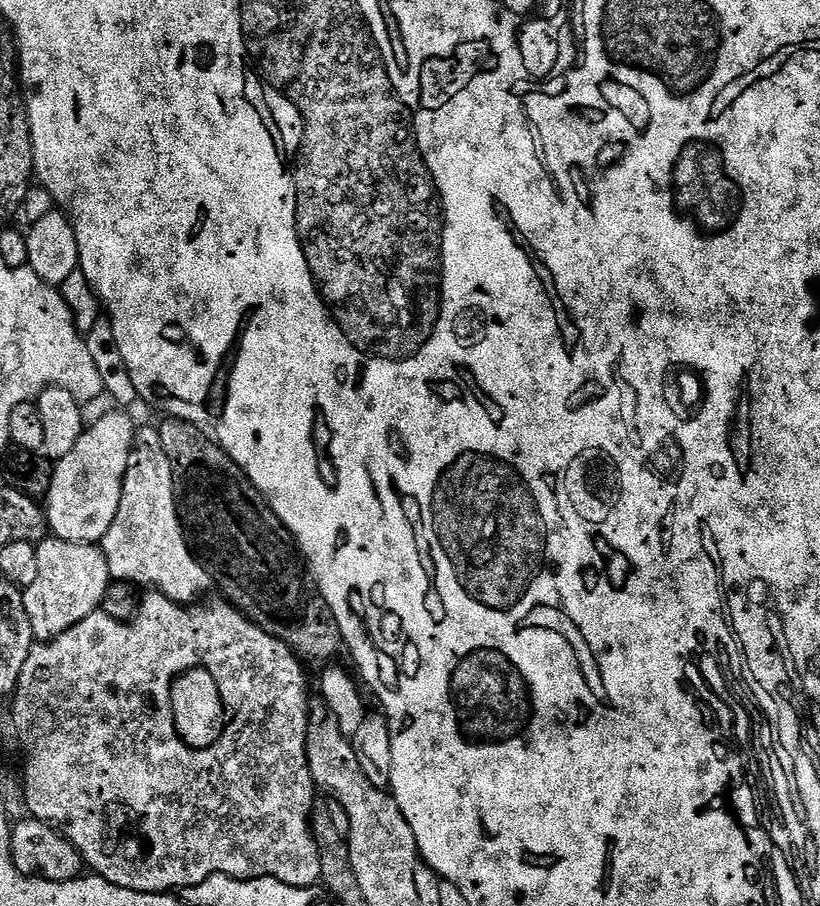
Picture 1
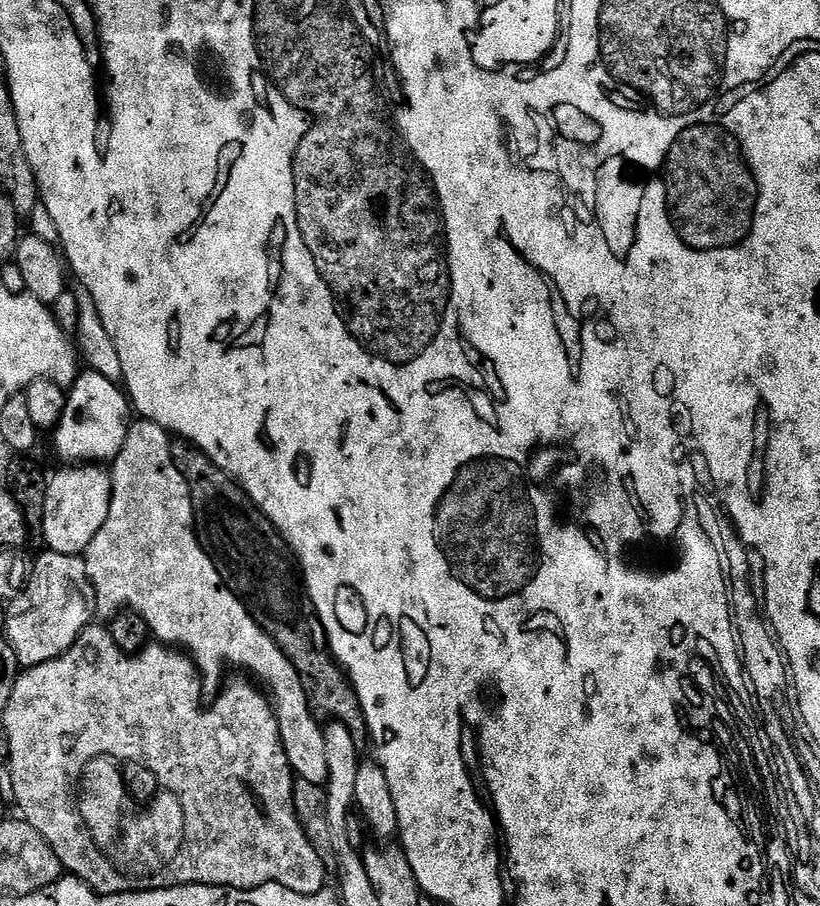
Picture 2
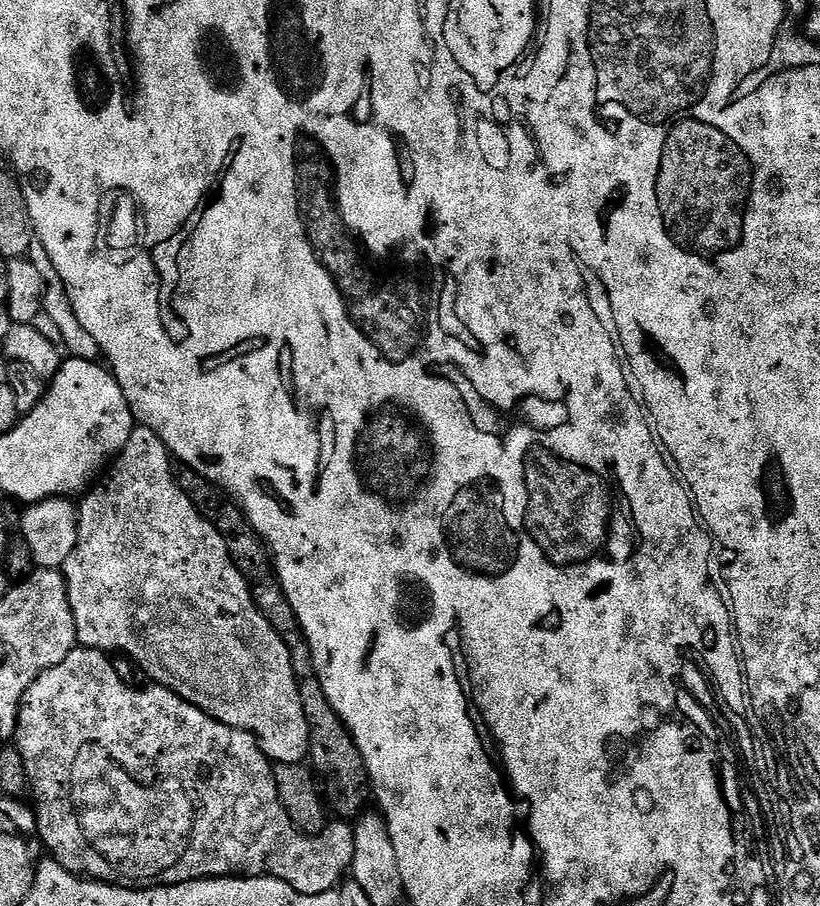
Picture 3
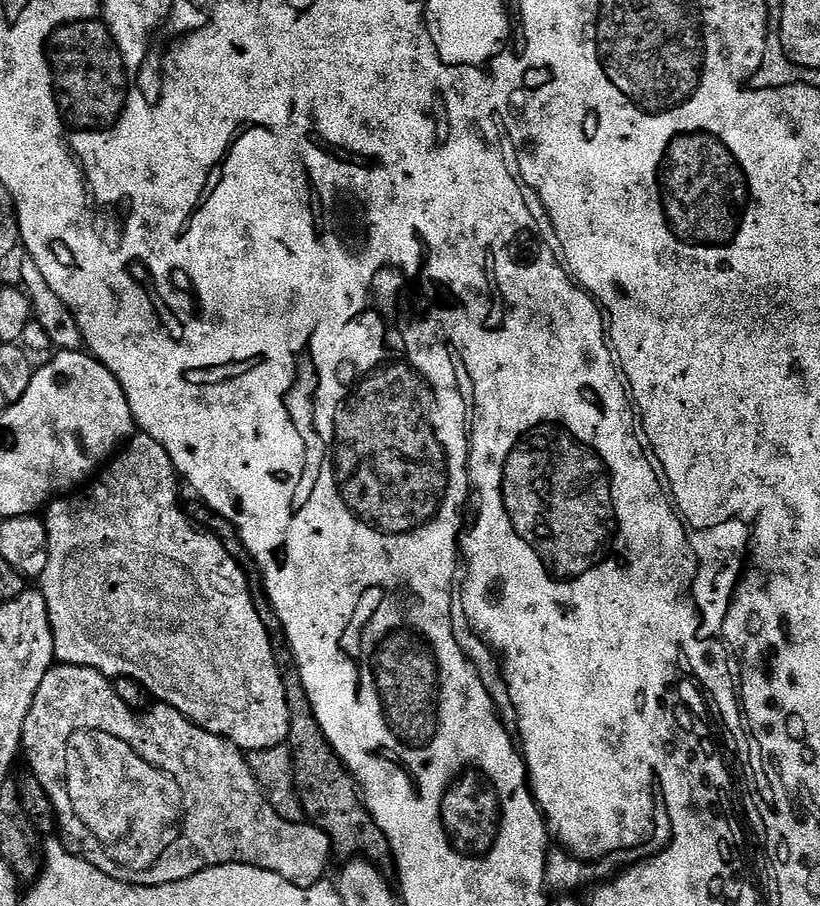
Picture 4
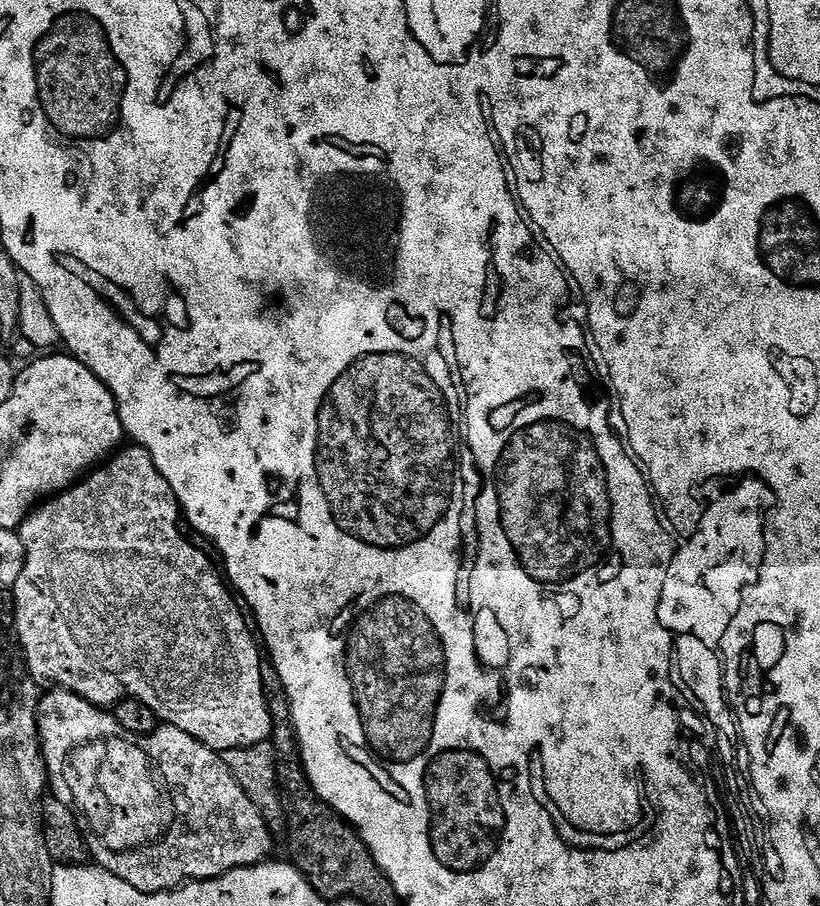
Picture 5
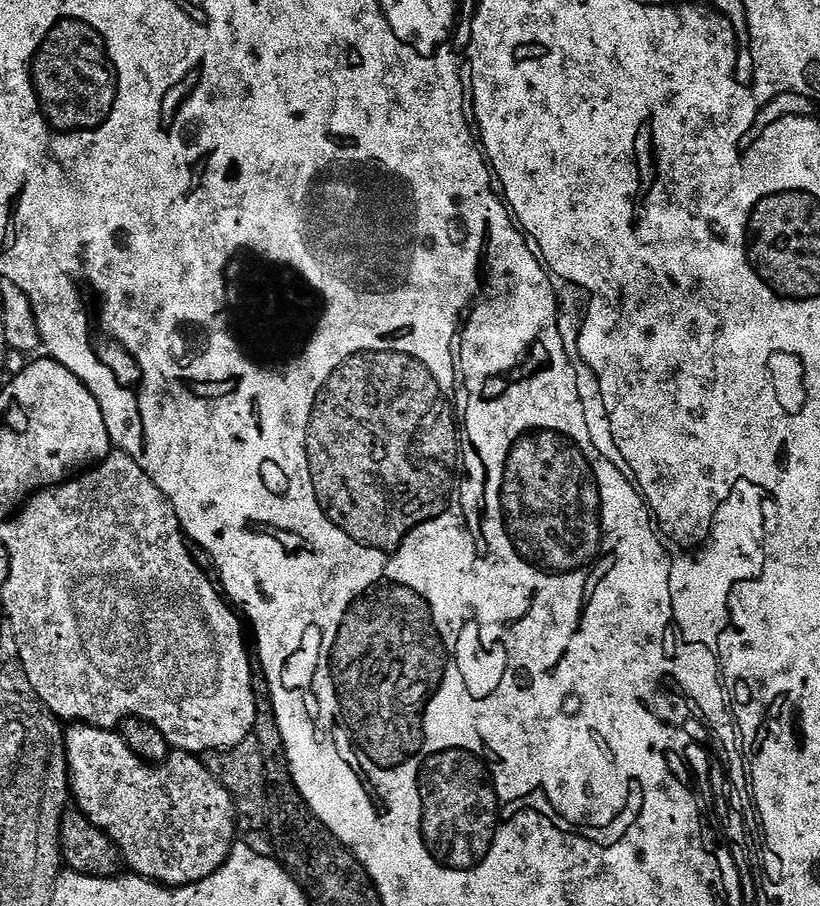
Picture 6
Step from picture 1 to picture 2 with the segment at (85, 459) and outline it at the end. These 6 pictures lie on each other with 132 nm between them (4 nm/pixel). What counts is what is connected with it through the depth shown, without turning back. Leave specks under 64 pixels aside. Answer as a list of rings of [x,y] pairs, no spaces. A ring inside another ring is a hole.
[[[84,462],[79,466],[64,466],[61,472],[51,473],[46,490],[42,535],[47,551],[58,554],[81,555],[94,542],[94,534],[102,530],[106,514],[110,514],[112,477],[109,469]]]

